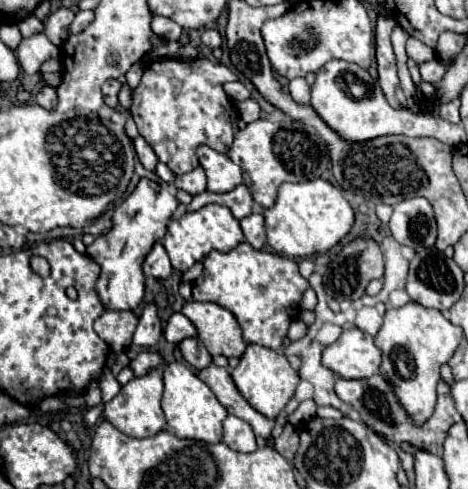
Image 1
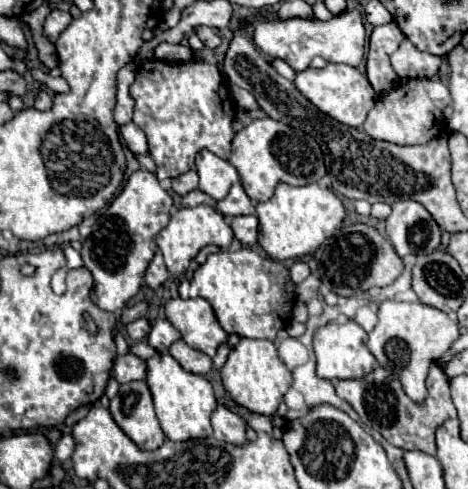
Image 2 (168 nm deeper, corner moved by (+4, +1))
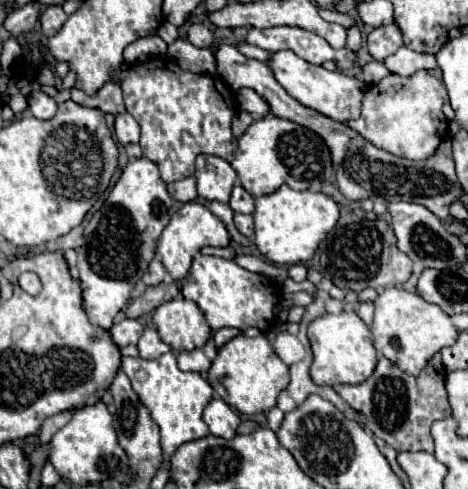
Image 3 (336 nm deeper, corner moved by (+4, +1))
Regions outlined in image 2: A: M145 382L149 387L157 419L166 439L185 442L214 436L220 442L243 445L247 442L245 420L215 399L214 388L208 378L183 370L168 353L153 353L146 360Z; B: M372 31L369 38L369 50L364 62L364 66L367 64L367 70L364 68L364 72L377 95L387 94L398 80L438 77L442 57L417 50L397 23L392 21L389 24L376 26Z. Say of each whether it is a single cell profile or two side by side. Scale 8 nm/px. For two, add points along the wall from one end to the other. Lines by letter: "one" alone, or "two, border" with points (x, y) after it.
A: two, border (218, 403), (209, 417), (213, 435)
B: two, border (405, 36), (389, 57), (390, 66), (399, 79)

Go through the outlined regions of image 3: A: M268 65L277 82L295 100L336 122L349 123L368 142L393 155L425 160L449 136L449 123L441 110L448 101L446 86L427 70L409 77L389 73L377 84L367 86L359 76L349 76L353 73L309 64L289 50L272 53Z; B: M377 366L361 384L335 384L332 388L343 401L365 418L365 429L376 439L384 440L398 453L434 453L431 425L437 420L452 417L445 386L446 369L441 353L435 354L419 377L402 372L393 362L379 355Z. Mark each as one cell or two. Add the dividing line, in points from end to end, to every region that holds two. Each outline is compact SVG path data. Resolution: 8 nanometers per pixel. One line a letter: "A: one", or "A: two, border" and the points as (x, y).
A: two, border (367, 86), (364, 89), (359, 117), (347, 122)
B: one

